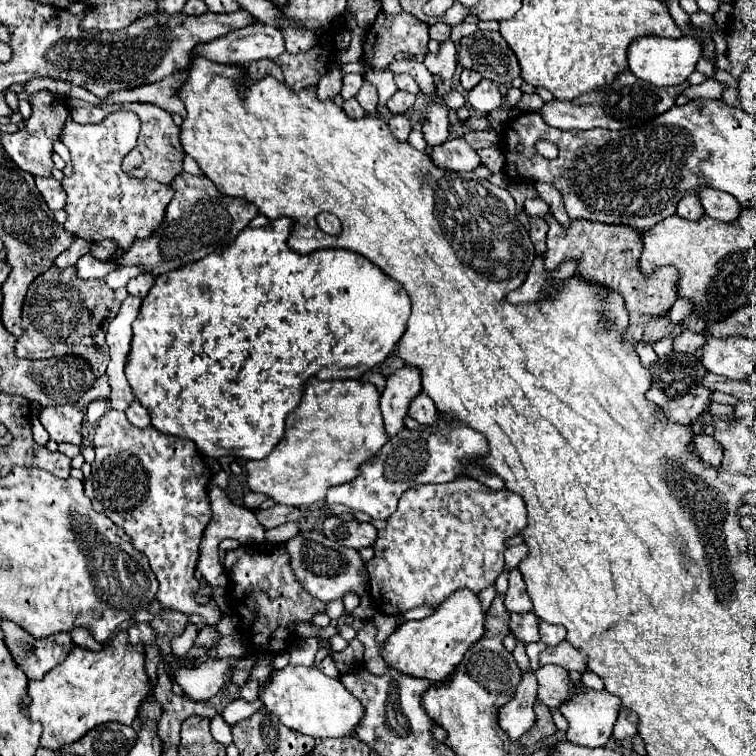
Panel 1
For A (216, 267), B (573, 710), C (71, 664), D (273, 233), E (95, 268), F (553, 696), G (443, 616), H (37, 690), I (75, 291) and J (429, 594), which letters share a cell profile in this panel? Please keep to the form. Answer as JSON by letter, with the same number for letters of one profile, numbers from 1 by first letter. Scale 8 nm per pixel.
{"A":1,"B":2,"C":3,"D":1,"E":4,"F":5,"G":6,"H":3,"I":7,"J":8}

